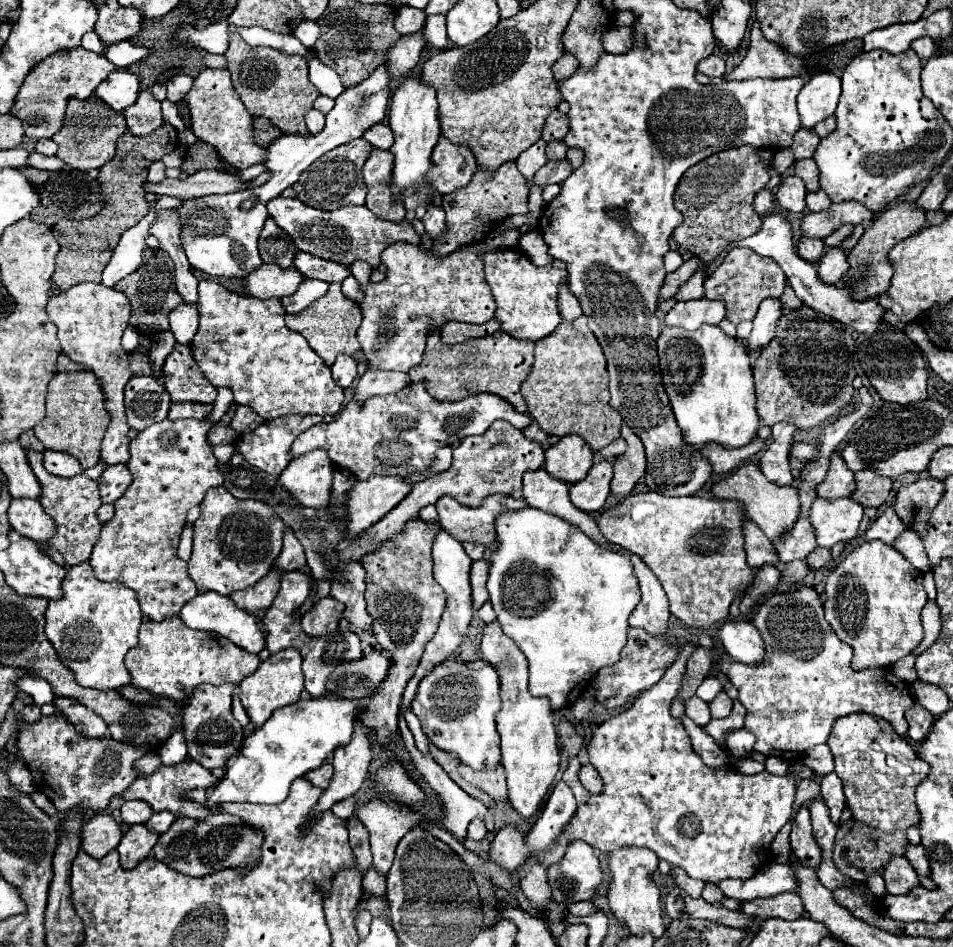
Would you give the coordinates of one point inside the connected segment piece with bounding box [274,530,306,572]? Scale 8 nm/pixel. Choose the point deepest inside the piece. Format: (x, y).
(292, 556)

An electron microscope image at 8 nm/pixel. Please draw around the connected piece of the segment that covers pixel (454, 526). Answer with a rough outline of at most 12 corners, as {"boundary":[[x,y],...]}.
{"boundary":[[451,496],[435,504],[438,520],[458,542],[490,546],[494,520],[526,500],[488,496],[468,508]]}

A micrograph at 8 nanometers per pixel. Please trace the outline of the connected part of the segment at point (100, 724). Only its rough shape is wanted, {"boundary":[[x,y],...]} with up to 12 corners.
{"boundary":[[56,698],[54,706],[84,736],[102,738],[106,722],[78,700]]}

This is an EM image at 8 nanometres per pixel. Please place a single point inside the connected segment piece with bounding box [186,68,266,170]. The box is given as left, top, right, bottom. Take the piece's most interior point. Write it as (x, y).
(218, 116)

